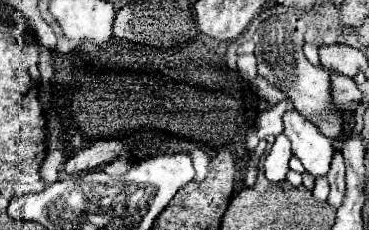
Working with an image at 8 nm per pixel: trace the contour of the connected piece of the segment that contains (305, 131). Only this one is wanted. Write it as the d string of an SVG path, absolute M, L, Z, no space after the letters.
M298 111L284 113L284 135L292 141L292 153L302 161L306 173L320 179L330 171L330 163L336 153L334 141L322 135Z

